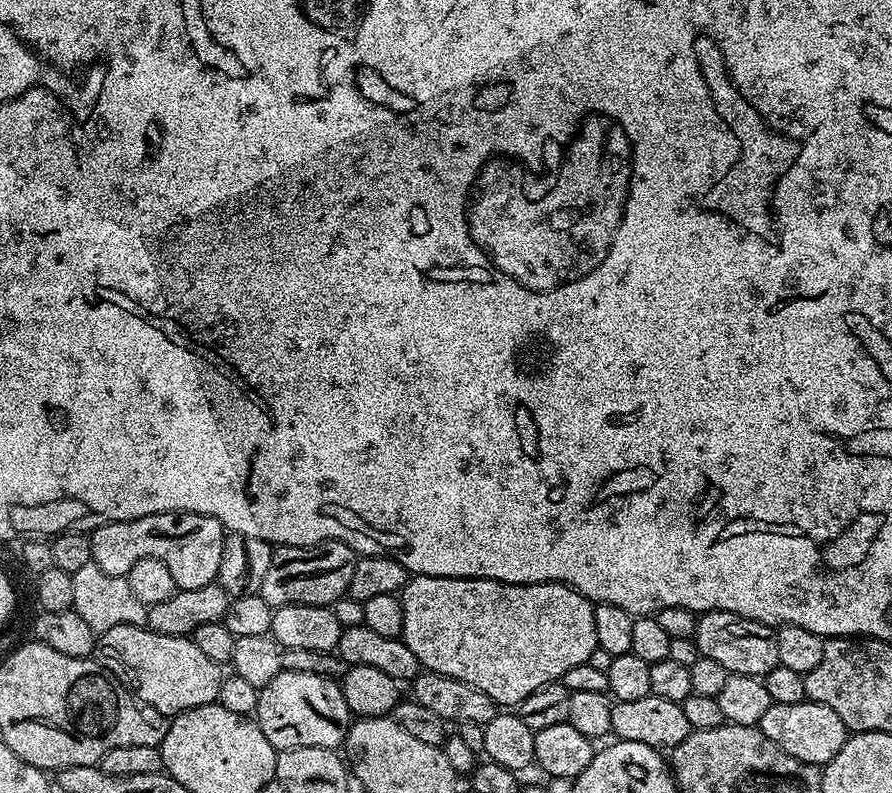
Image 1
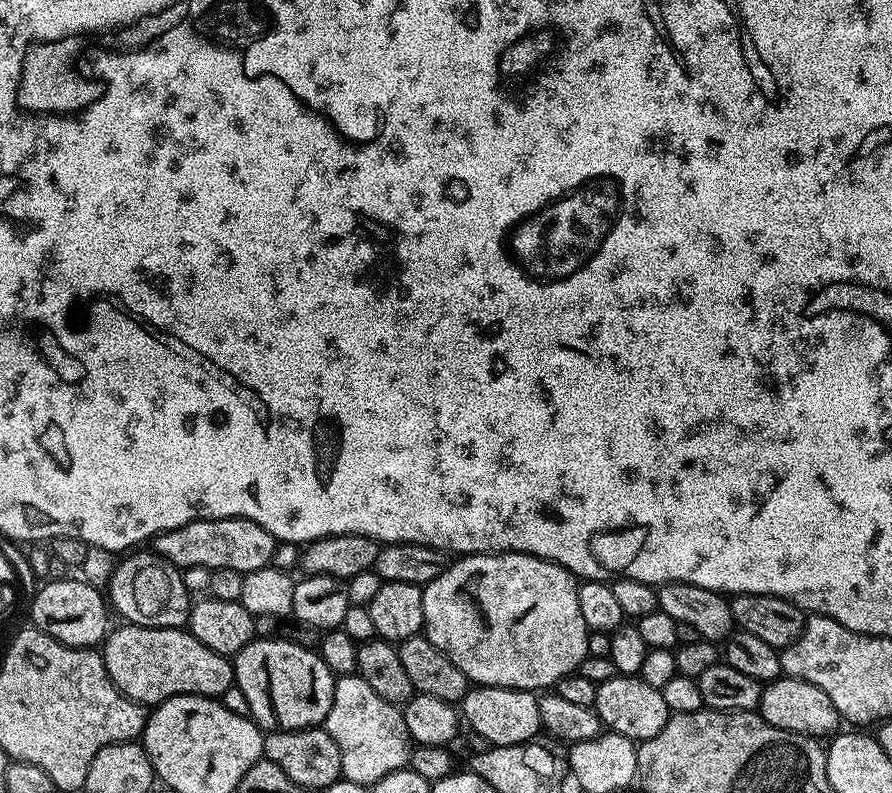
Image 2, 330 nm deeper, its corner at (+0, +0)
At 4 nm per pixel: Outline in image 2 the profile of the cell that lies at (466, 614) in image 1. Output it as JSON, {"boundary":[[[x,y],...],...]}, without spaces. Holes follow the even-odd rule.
{"boundary":[[[497,552],[495,554],[468,554],[457,564],[449,563],[438,578],[423,585],[424,598],[424,626],[423,635],[428,637],[430,643],[438,646],[462,674],[468,676],[473,685],[486,688],[523,688],[525,690],[548,690],[556,685],[562,677],[571,676],[580,667],[580,663],[588,657],[588,627],[582,618],[582,609],[578,606],[578,580],[568,569],[549,560],[537,556],[527,556],[525,552]]]}

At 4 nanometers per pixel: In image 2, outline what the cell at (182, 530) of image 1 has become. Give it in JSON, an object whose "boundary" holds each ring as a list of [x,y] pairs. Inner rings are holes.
{"boundary":[[[231,516],[225,520],[195,520],[181,528],[162,532],[154,540],[157,557],[168,560],[181,570],[225,568],[241,574],[269,567],[275,561],[277,547],[277,537],[272,536],[270,530],[242,516]]]}

